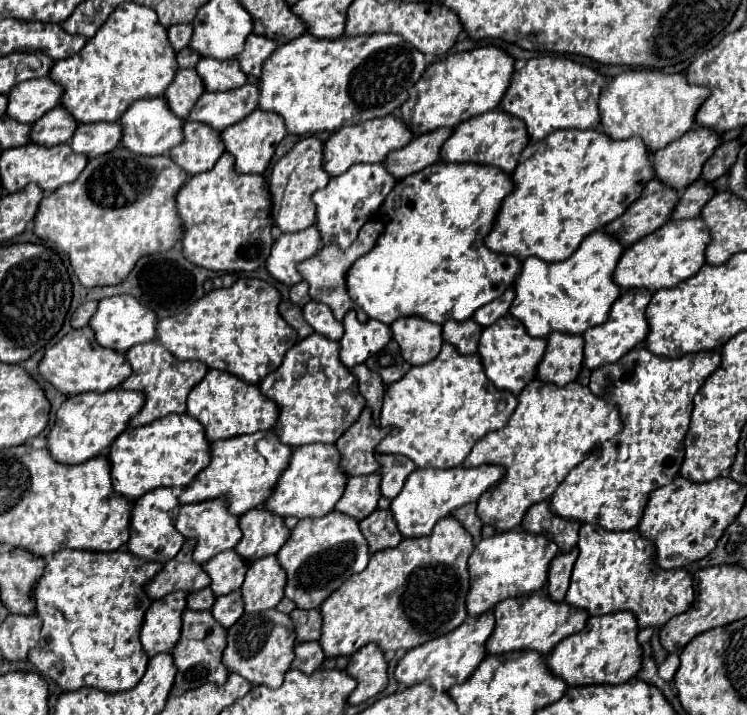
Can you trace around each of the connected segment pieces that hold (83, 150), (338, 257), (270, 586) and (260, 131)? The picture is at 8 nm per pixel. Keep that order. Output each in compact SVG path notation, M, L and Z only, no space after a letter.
M120 123L78 125L70 139L70 147L74 153L80 153L92 159L112 151L120 143L120 137L122 137Z
M370 221L370 223L366 223L366 225L360 229L356 241L354 241L346 251L340 251L338 247L322 247L314 257L310 257L310 259L306 259L306 261L302 261L302 263L298 265L298 271L300 271L302 279L310 285L310 297L312 297L314 301L318 301L318 303L328 305L338 321L342 321L342 317L346 315L346 311L354 307L354 303L350 303L350 297L346 295L344 275L346 275L346 271L352 267L352 263L354 263L358 257L362 257L364 253L368 253L368 251L376 245L376 239L378 239L380 233L382 233L382 223Z
M274 555L250 563L246 579L240 587L244 611L254 613L254 611L274 609L284 597L282 595L284 585L286 585L286 575L282 575L282 569L278 567Z
M256 109L244 121L230 125L220 135L222 135L222 143L226 147L226 153L230 153L234 157L234 169L238 173L258 173L260 175L268 167L276 145L284 139L286 127L284 127L282 119L278 119L274 113L266 113L266 111Z

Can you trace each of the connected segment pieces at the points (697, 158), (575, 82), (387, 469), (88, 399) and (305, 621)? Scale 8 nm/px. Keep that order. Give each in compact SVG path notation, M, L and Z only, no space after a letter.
M698 127L666 145L658 155L652 155L654 175L674 191L684 191L700 177L702 163L720 145L720 135L712 129Z
M542 55L530 59L520 71L512 75L512 83L500 101L500 109L524 121L532 143L542 141L558 129L596 129L598 127L598 95L606 85L600 73L556 55Z
M376 455L376 461L380 463L380 493L382 497L396 497L402 489L406 477L416 469L416 465L402 455Z
M110 389L106 393L78 393L70 395L56 413L56 423L48 433L48 451L50 455L64 465L78 465L92 457L98 457L104 449L110 447L114 437L118 437L132 415L142 407L144 399L140 391L122 391Z
M294 609L290 613L294 629L296 629L296 641L318 641L320 639L320 627L322 627L322 617L320 611L302 611L302 609Z

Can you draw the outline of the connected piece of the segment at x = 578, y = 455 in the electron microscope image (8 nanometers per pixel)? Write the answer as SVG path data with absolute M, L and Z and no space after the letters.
M538 379L530 381L530 385L524 387L524 391L518 395L518 407L512 413L508 425L504 429L498 429L496 433L486 433L472 447L472 453L462 463L464 467L478 467L482 463L504 467L504 477L478 499L476 513L478 513L480 521L484 525L492 525L496 531L516 529L520 525L524 513L532 505L536 505L540 501L548 501L552 497L552 493L556 491L556 487L564 481L568 471L572 467L576 467L578 463L582 463L586 453L592 447L602 445L604 441L612 439L620 429L622 429L622 423L620 423L618 409L614 405L606 403L604 399L594 397L588 387L584 387L576 381L566 387L556 387L552 383L542 383Z

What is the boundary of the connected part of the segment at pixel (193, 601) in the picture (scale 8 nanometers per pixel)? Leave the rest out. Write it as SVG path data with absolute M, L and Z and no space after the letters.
M204 587L202 591L190 593L186 601L188 601L188 609L204 611L204 609L210 609L214 605L214 593L210 591L210 587Z

